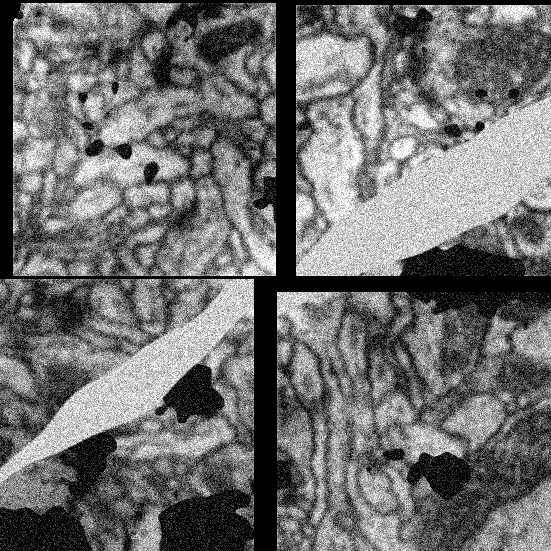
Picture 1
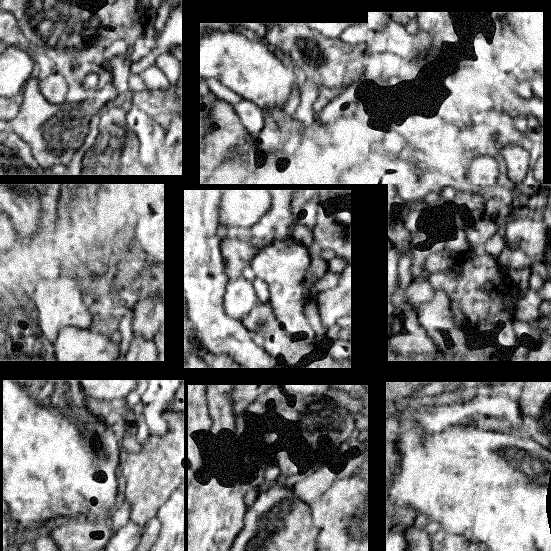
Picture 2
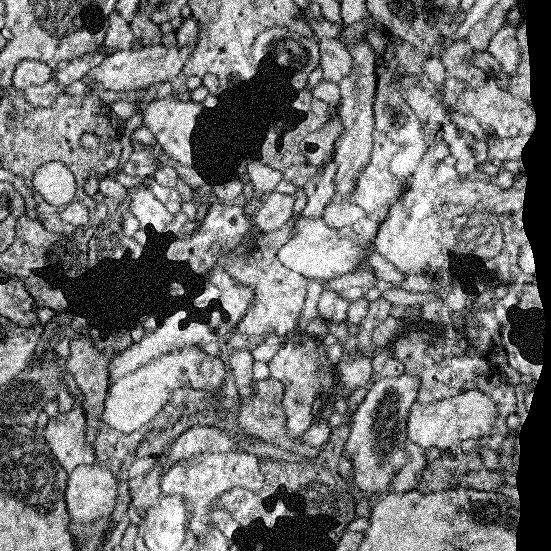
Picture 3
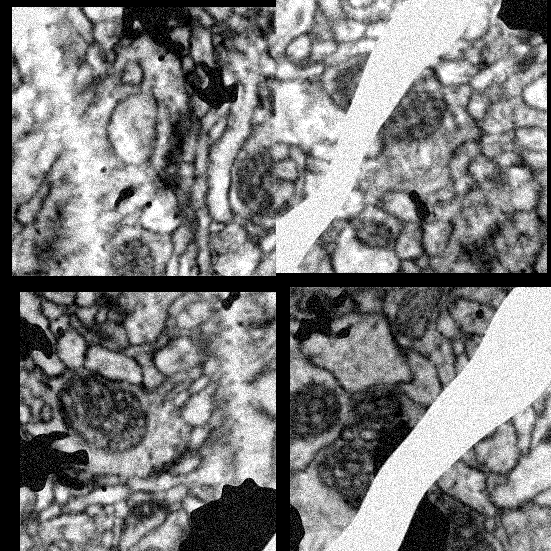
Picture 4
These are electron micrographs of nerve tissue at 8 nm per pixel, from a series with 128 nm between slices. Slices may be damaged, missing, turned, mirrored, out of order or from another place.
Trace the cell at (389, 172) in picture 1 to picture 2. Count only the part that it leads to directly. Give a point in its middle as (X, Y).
(225, 137)

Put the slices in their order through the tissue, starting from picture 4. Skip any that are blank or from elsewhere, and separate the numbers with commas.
4, 1, 2, 3

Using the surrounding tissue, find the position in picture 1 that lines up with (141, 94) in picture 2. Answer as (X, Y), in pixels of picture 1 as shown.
(411, 120)

